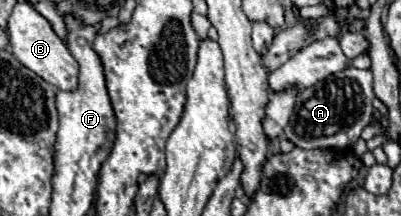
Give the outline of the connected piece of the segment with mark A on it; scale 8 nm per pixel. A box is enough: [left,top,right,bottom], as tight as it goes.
[285,66,373,150]

